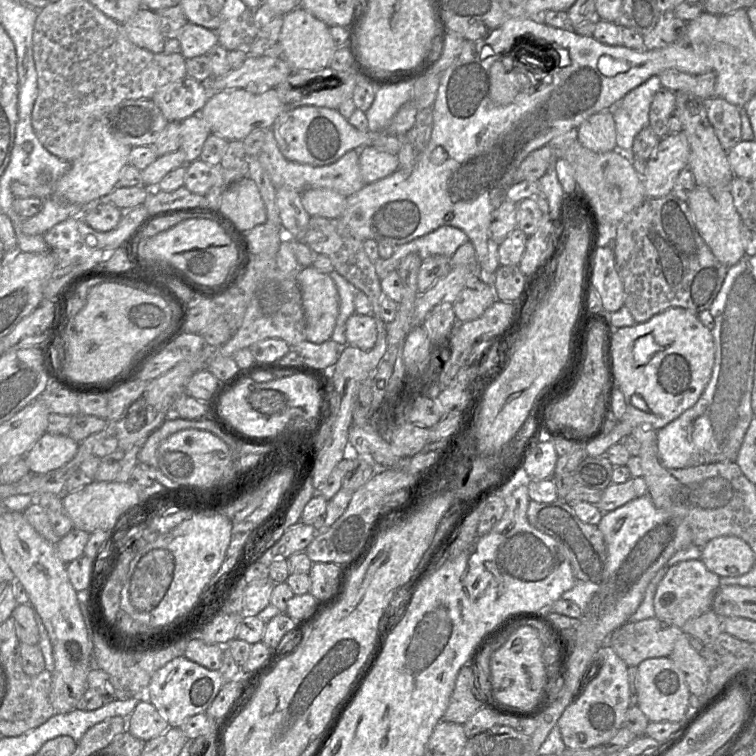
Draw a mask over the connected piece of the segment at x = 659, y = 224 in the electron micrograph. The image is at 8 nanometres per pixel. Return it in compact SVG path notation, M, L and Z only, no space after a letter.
M669 193L647 198L614 226L613 251L624 288L624 306L636 323L649 320L669 307L682 307L693 313L708 310L717 296L729 267L720 262L700 236L687 201Z

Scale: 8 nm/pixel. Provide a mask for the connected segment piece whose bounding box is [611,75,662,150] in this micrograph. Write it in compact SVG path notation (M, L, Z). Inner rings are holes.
M652 76L628 92L611 109L616 125L616 145L619 148L632 149L636 135L649 126L651 103L661 88L659 76Z

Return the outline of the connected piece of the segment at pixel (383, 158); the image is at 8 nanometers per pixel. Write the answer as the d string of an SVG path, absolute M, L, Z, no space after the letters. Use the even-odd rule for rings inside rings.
M364 146L359 150L360 174L365 184L370 184L393 174L399 168L397 155Z

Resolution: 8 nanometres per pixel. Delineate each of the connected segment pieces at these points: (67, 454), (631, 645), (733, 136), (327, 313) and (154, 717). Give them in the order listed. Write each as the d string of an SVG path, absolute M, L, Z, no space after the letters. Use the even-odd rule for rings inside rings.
M43 434L25 454L29 471L46 474L68 463L77 453L79 442L68 435Z
M657 617L637 622L626 622L608 638L615 653L627 666L638 666L643 660L669 657L681 628Z
M720 97L703 101L708 120L725 151L729 151L741 140L740 108Z
M313 266L301 268L296 281L302 297L306 340L320 344L331 339L339 315L335 282Z
M140 695L140 702L128 719L128 732L147 742L163 734L168 728L168 722L147 700L147 696Z

